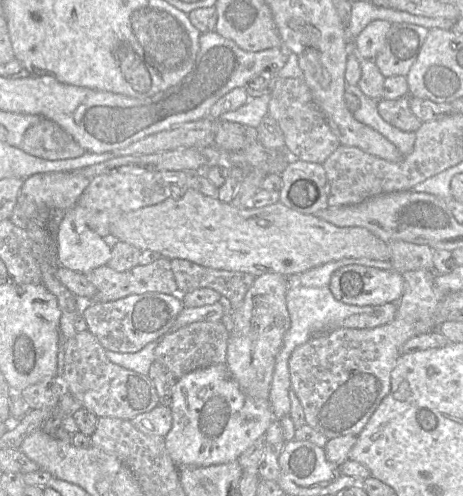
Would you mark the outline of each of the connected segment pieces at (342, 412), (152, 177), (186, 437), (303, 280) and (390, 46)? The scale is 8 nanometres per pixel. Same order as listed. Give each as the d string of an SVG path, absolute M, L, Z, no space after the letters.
M415 270L404 272L402 276L404 291L397 302L396 316L390 323L369 329L333 329L297 347L289 359L291 388L303 407L306 424L328 440L344 435L358 436L391 390L391 372L401 356L402 346L409 339L435 329L434 312L446 295L434 285L436 274L433 270Z
M167 170L98 175L90 180L77 204L85 210L88 227L103 238L110 234L112 223L123 214L155 205L175 194L180 194L190 186L194 174L184 170Z
M226 363L197 369L178 379L170 409L173 422L165 444L177 467L206 467L238 460L275 420L270 401L244 394Z
M344 258L313 268L299 276L287 277L289 278L289 288L299 285L315 288L328 286L332 275L340 269L340 267L345 267L346 264L365 264L377 268L392 268L390 261L372 260L369 258Z
M393 23L385 43L374 61L381 74L406 76L429 33L429 29L413 23Z

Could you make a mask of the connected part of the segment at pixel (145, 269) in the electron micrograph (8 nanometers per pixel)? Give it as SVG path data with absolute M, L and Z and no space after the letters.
M161 257L150 264L139 264L123 272L115 271L109 265L102 265L90 270L85 274L85 276L97 288L97 293L91 299L81 296L76 297L79 315L82 315L82 312L94 303L114 301L133 294L158 292L180 296L173 271L171 269L170 259L166 257Z

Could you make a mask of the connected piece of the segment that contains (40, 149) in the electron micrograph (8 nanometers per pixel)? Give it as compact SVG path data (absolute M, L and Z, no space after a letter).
M41 119L26 130L21 149L46 160L77 158L86 153L71 135L49 119Z

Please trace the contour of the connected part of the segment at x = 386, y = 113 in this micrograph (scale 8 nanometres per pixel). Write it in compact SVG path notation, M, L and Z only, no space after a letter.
M407 96L396 99L381 98L378 100L377 110L387 123L405 132L415 132L422 124L411 111Z

